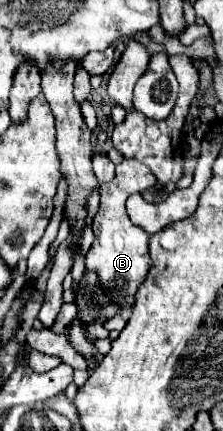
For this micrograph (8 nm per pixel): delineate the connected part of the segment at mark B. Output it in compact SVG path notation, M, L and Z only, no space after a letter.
M123 159L123 163L115 169L115 179L109 183L103 183L101 193L101 205L97 215L93 217L93 231L95 241L87 253L85 265L87 269L93 269L103 285L103 289L109 293L109 297L121 307L127 309L127 305L135 303L135 293L139 285L145 281L145 275L149 273L149 233L145 233L141 227L133 225L127 211L125 201L131 193L141 193L143 189L151 189L157 183L153 173L147 169L147 165L141 165L133 159Z

